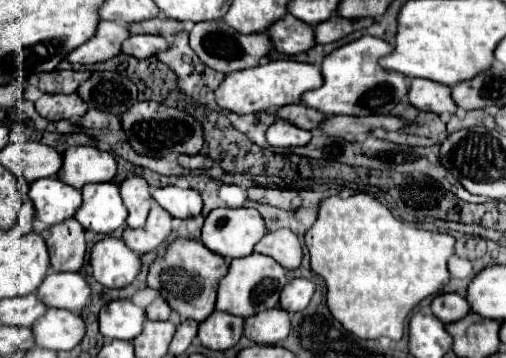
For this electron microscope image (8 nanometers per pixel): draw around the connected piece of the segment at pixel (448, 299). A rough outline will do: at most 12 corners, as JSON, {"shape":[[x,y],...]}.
{"shape":[[441,293],[431,309],[439,321],[453,323],[471,311],[465,297]]}

